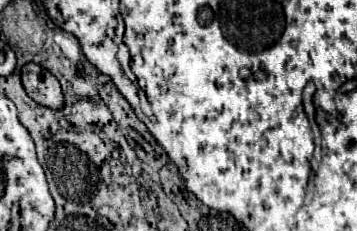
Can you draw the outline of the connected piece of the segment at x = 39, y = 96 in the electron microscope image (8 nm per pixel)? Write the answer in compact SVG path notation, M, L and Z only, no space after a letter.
M28 63L22 69L22 85L26 93L40 105L50 109L64 107L64 93L58 79L36 63Z

